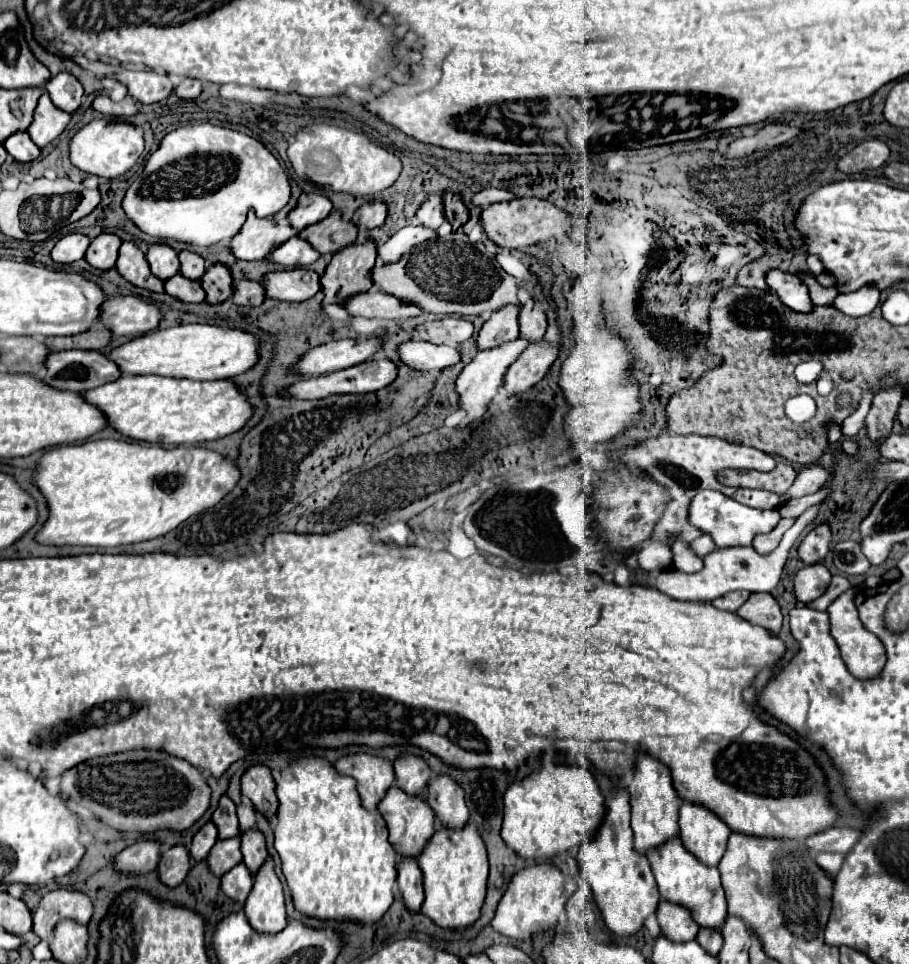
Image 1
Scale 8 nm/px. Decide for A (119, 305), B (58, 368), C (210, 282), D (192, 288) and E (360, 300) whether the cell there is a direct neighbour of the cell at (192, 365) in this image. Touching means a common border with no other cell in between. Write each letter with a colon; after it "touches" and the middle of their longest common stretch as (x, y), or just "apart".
A: touches (145, 332)
B: touches (116, 362)
C: apart
D: apart
E: apart

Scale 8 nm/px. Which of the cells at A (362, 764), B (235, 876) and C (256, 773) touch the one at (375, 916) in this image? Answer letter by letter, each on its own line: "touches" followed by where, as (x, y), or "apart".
A: touches (356, 789)
B: apart
C: touches (278, 802)

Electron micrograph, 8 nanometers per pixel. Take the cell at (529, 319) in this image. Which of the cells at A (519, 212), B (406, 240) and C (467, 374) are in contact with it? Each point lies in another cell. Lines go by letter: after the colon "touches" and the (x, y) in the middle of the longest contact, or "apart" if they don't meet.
A: apart
B: apart
C: touches (526, 338)

